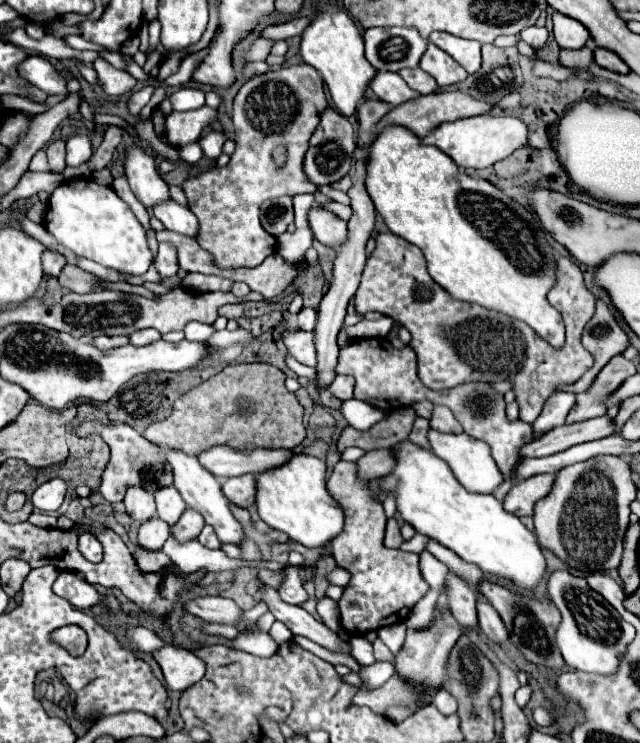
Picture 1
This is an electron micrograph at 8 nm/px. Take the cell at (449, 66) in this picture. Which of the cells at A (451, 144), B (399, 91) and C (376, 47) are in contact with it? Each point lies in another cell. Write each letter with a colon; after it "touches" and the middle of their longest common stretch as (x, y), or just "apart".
A: apart
B: apart
C: touches (422, 54)

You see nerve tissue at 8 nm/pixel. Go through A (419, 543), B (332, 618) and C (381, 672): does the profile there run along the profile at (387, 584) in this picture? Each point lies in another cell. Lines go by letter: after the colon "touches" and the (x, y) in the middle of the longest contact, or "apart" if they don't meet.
A: touches (409, 551)
B: touches (339, 614)
C: apart

